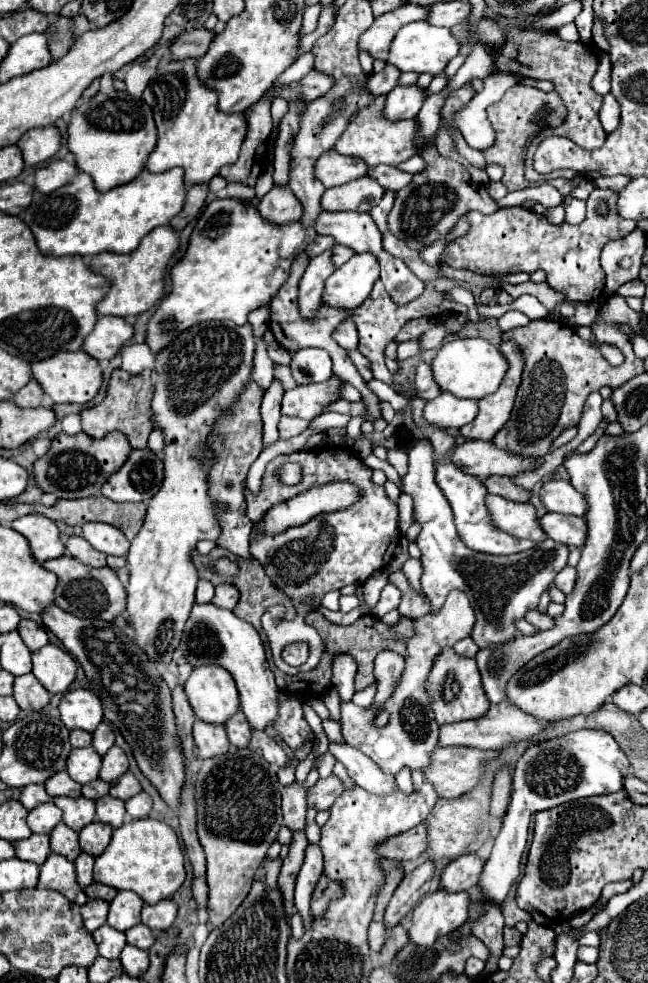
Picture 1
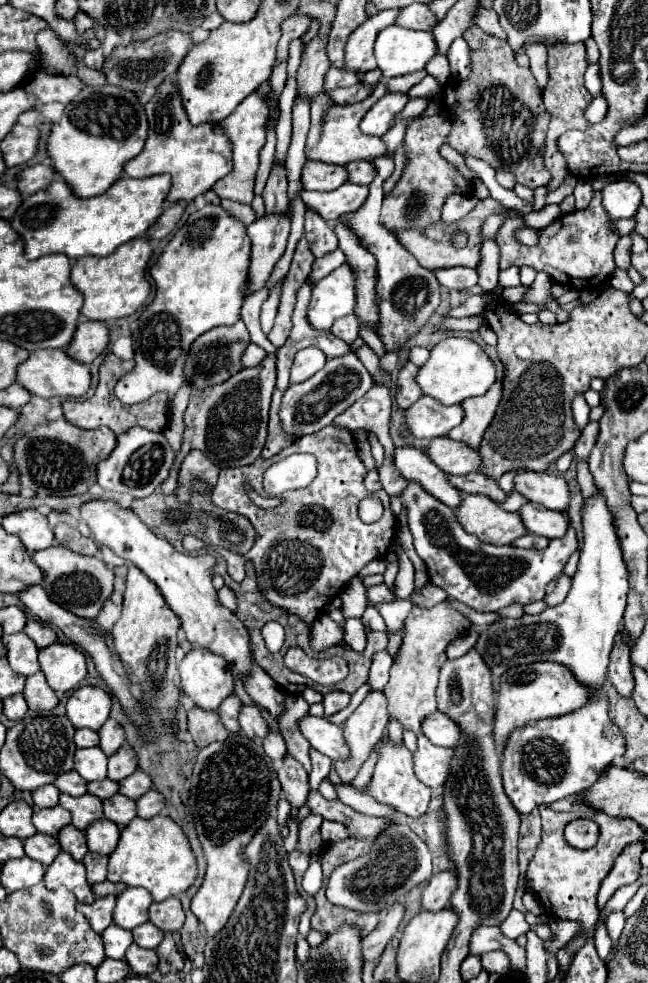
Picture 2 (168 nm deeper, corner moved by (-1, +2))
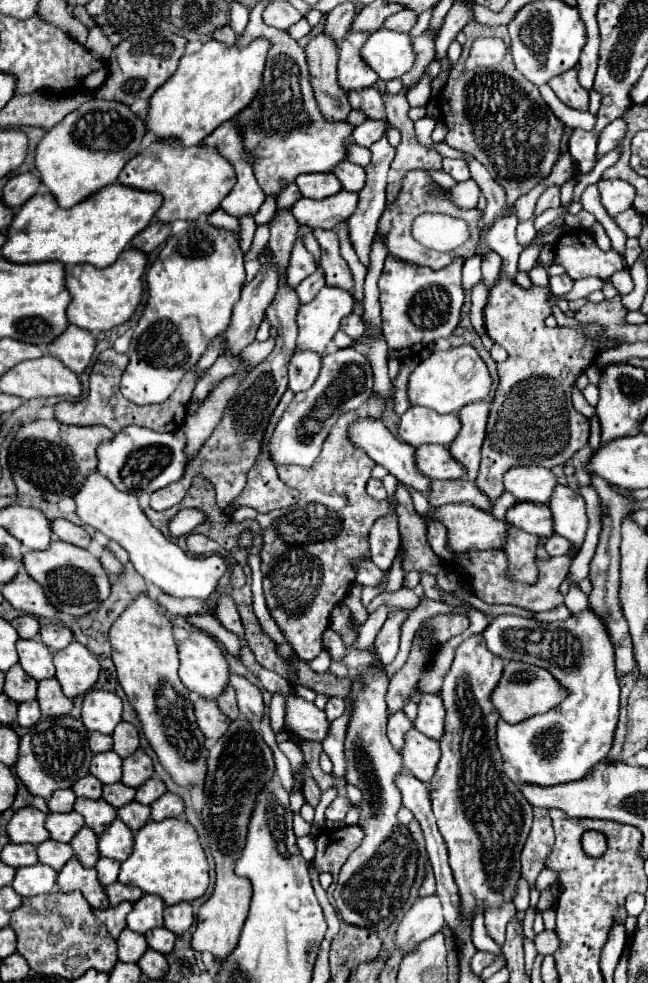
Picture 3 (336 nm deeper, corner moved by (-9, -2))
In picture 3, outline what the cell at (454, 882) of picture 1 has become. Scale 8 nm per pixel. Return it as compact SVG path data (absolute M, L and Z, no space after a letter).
M423 896L411 906L411 910L401 920L397 930L397 944L399 948L403 948L403 952L409 952L421 940L429 938L445 926L447 922L443 920L439 896Z

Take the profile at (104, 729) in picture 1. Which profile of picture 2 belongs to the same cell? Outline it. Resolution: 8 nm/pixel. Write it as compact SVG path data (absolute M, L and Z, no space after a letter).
M109 718L109 720L103 724L103 728L99 730L99 736L101 736L99 748L101 748L107 756L111 756L119 746L125 744L125 730L123 730L123 726L121 726L117 720L113 720L113 718Z

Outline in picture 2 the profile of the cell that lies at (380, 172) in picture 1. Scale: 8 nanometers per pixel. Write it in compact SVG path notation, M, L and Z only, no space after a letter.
M367 160L349 162L349 164L345 164L345 170L347 170L347 180L353 182L353 184L369 186L373 176L375 176L375 170L373 170L373 166Z

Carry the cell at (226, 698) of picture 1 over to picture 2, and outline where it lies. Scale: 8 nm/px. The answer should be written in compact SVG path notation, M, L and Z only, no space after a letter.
M193 648L185 654L185 658L179 664L179 676L181 676L181 690L187 696L191 696L199 708L217 710L223 698L233 692L233 674L227 660L205 648Z

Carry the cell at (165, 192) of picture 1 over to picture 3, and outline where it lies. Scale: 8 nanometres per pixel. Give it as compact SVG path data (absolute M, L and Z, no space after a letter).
M123 184L105 186L89 200L73 206L59 208L51 192L39 192L29 198L15 214L11 228L7 228L7 242L1 248L3 258L17 264L59 260L63 264L93 264L97 268L111 266L127 244L151 224L155 212L161 208L163 196L143 192Z

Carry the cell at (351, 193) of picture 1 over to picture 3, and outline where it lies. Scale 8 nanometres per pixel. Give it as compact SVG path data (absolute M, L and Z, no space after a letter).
M341 190L339 194L323 200L299 198L293 204L291 212L299 224L307 224L309 228L319 226L319 228L331 230L355 212L355 204L359 204L359 194Z

